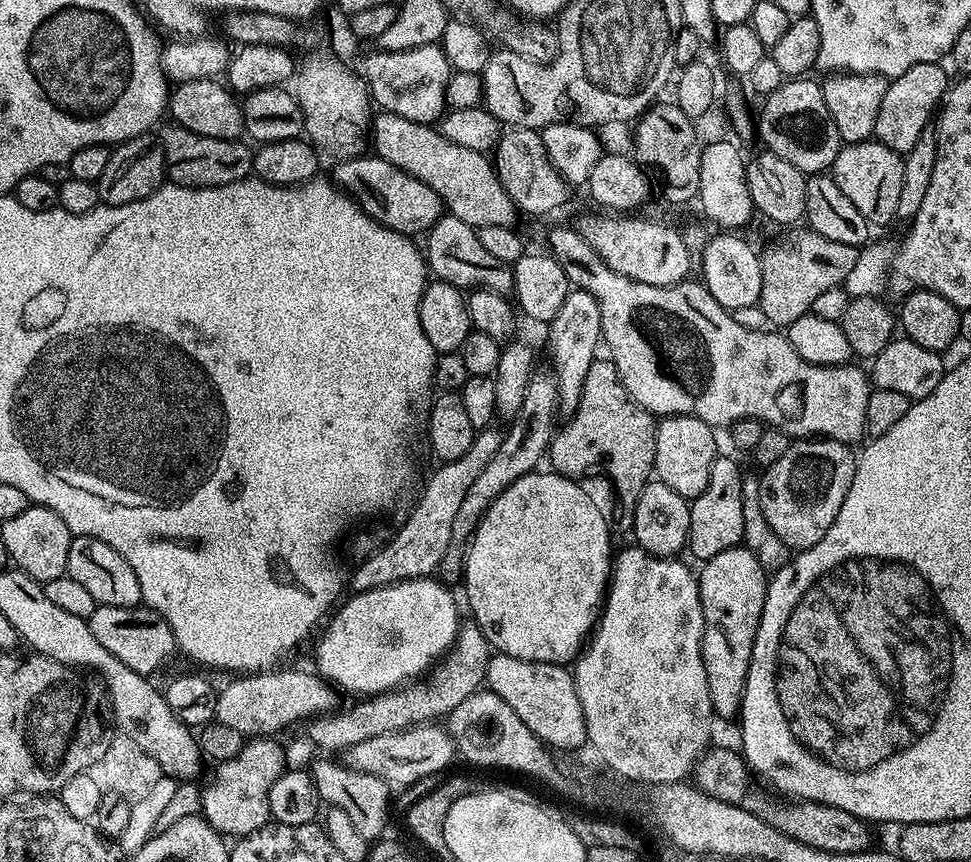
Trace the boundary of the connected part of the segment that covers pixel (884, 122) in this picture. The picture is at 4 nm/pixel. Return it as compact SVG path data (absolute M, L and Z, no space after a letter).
M918 62L918 66L910 66L906 74L895 77L889 83L886 98L882 98L882 106L878 110L875 139L901 154L914 150L922 130L926 130L933 123L950 87L950 79L944 73L944 66L940 62Z

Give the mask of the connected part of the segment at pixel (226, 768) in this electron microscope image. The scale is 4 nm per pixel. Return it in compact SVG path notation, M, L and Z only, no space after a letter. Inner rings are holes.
M252 738L234 758L219 761L212 781L204 788L199 811L215 832L225 838L248 836L264 827L270 820L270 786L286 770L284 752L272 738Z

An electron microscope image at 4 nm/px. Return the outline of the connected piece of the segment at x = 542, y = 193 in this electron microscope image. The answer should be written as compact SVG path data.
M512 128L505 131L494 149L496 176L517 209L528 216L548 216L568 200L570 185L550 162L540 132L534 128Z

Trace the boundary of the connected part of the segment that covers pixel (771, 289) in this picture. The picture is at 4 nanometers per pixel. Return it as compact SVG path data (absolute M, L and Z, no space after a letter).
M800 227L792 230L797 232L782 237L777 244L760 252L762 292L758 312L772 326L787 326L798 318L809 315L817 296L831 288L841 287L846 274L854 270L854 262L858 262L860 257L857 245L830 242L830 238L822 238L822 234Z

